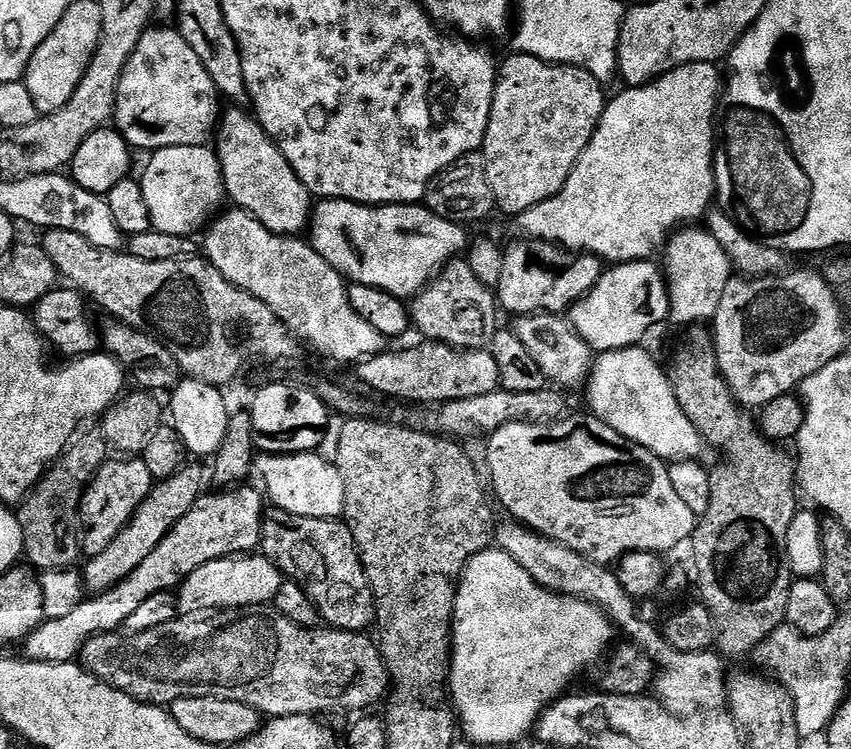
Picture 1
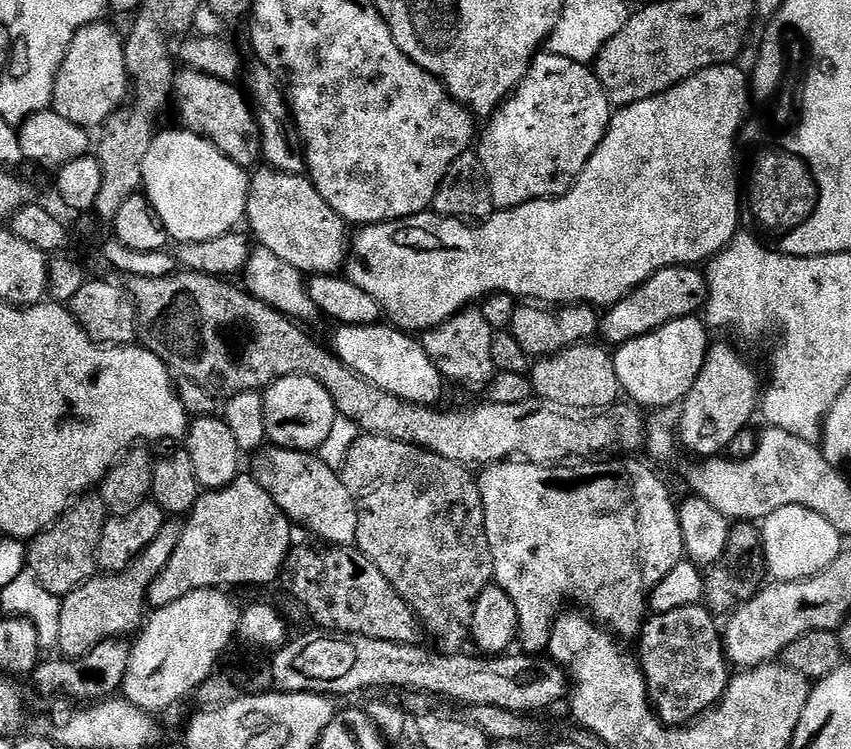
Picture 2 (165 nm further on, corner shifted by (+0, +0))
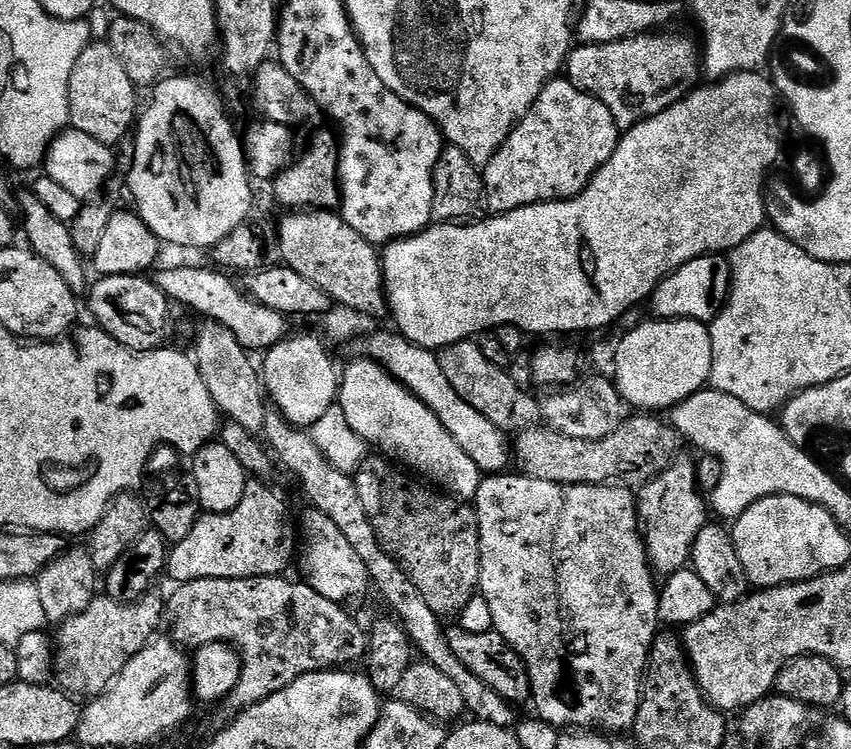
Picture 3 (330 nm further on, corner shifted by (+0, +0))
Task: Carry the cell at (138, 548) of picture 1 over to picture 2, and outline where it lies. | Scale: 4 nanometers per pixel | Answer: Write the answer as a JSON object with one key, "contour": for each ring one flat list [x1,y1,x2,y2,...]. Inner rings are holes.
{"contour":[[169,519,158,538,140,552,140,557,129,568,121,572,97,574,63,597,60,606,62,618,58,630,59,655,64,658,85,656,102,642,128,638,139,633,150,608,148,591,158,574,166,570,166,562,174,558,174,550,178,550,178,542,182,542,183,533,184,524,179,519]]}

